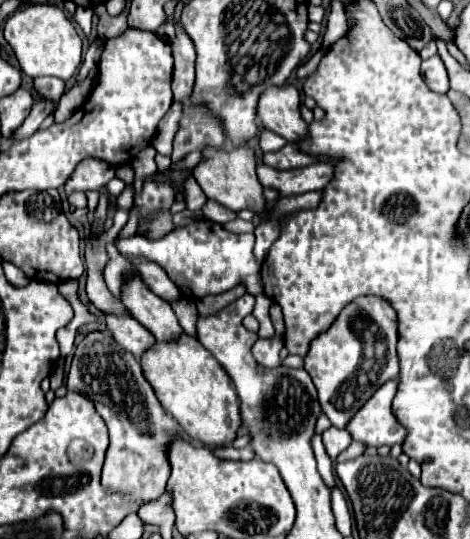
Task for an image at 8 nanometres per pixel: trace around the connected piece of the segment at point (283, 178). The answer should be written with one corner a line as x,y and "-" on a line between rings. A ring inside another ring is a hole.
262,162
256,166
256,174
264,188
274,188
280,192
280,196
298,196
322,190
324,184
328,184
328,180
332,178
332,168
324,162
316,162
302,168
276,170

